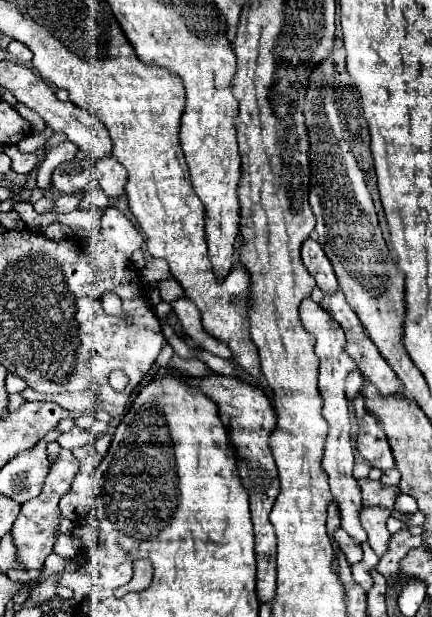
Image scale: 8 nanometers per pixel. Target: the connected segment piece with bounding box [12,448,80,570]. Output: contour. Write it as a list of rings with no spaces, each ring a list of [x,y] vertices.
[[[62,448],[58,458],[52,464],[52,470],[50,470],[50,474],[44,482],[40,496],[22,504],[22,510],[20,510],[20,514],[14,522],[14,528],[12,528],[12,538],[14,538],[18,562],[24,566],[24,570],[42,570],[46,556],[52,554],[52,548],[54,548],[54,542],[56,542],[56,536],[58,536],[60,518],[62,518],[58,502],[70,490],[70,482],[76,476],[78,470],[80,468],[78,468],[78,460],[74,458],[74,454],[70,450]]]

